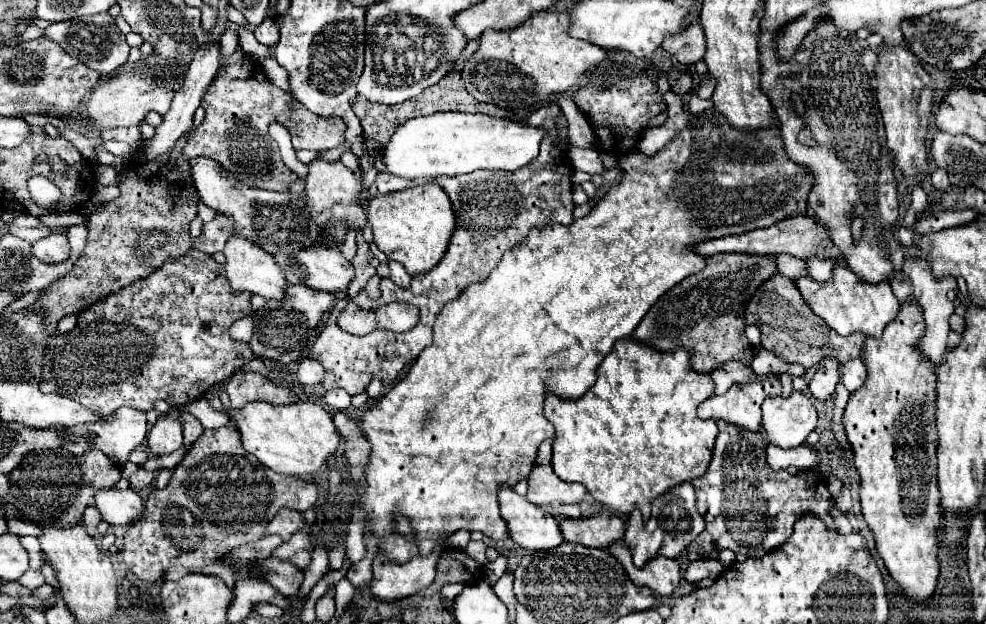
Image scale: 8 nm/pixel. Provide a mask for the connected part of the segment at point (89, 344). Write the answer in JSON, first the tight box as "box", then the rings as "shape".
{"box":[40,250,254,416],"shape":[[[192,250],[184,258],[166,262],[148,278],[82,310],[74,332],[54,334],[42,360],[40,390],[74,398],[96,416],[108,416],[122,406],[152,410],[154,400],[166,400],[172,406],[184,406],[186,402],[198,400],[214,384],[232,376],[254,358],[248,344],[234,342],[228,334],[228,328],[236,320],[252,312],[250,296],[250,292],[238,292],[230,286],[224,266],[214,262],[210,254]]]}

